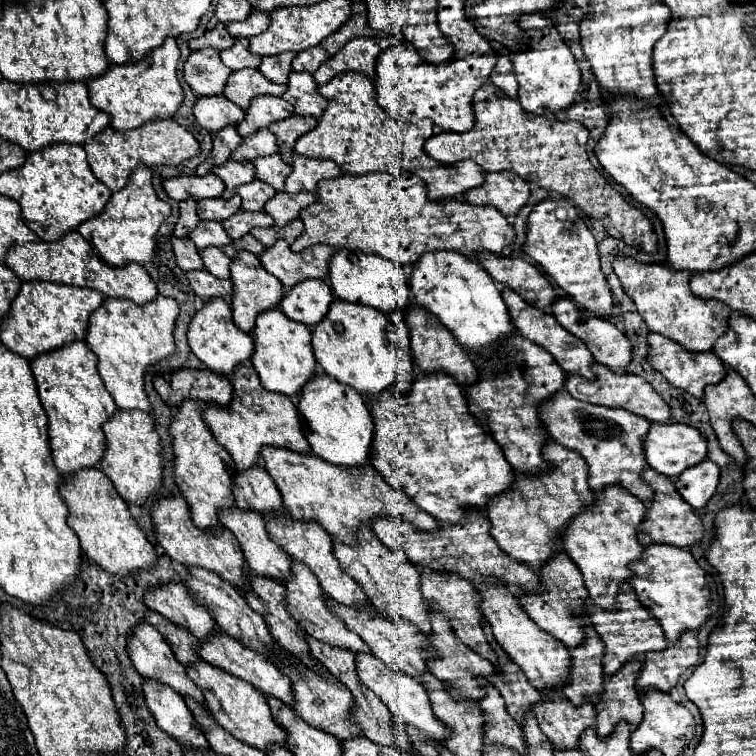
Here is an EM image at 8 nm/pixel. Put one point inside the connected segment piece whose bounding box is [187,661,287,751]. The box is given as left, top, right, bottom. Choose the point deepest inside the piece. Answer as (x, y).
(238, 707)

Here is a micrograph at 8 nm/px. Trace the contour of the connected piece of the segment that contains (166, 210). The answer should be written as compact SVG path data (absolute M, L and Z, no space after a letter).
M137 165L137 171L131 173L127 185L115 191L105 205L105 209L93 217L83 221L77 231L97 249L101 259L109 265L123 267L129 261L147 265L155 255L155 237L161 223L171 215L169 203L161 201L151 185L151 169L145 165Z

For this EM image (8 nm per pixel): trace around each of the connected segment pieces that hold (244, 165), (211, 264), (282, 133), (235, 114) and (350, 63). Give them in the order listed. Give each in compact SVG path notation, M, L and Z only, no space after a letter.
M225 161L225 165L219 165L213 169L215 175L219 175L225 183L225 191L223 191L223 199L227 197L233 197L235 195L235 187L237 185L243 185L243 183L249 183L255 179L255 167L251 161Z
M205 247L205 251L199 251L203 263L205 263L205 269L219 277L219 279L229 279L229 263L231 259L219 249L219 247Z
M291 115L289 119L283 119L283 121L277 121L273 125L269 125L269 129L275 133L277 137L277 145L279 145L279 155L287 161L287 163L293 163L293 145L295 141L311 131L313 127L317 125L317 119L315 117L301 117L301 115Z
M223 95L223 97L199 97L193 105L193 115L203 129L215 133L225 125L237 125L245 117L245 111L241 111L235 103L231 103Z
M355 37L355 41L345 43L333 57L329 57L315 73L317 85L323 85L331 81L335 75L345 71L357 71L367 75L369 79L375 79L375 59L383 51L383 45L375 43L369 37Z

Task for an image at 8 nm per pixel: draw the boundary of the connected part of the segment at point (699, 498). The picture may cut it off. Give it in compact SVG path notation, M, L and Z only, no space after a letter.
M709 459L685 469L675 479L675 487L677 487L679 495L693 509L703 509L707 505L707 501L711 499L711 495L717 489L717 483L719 483L719 469Z

